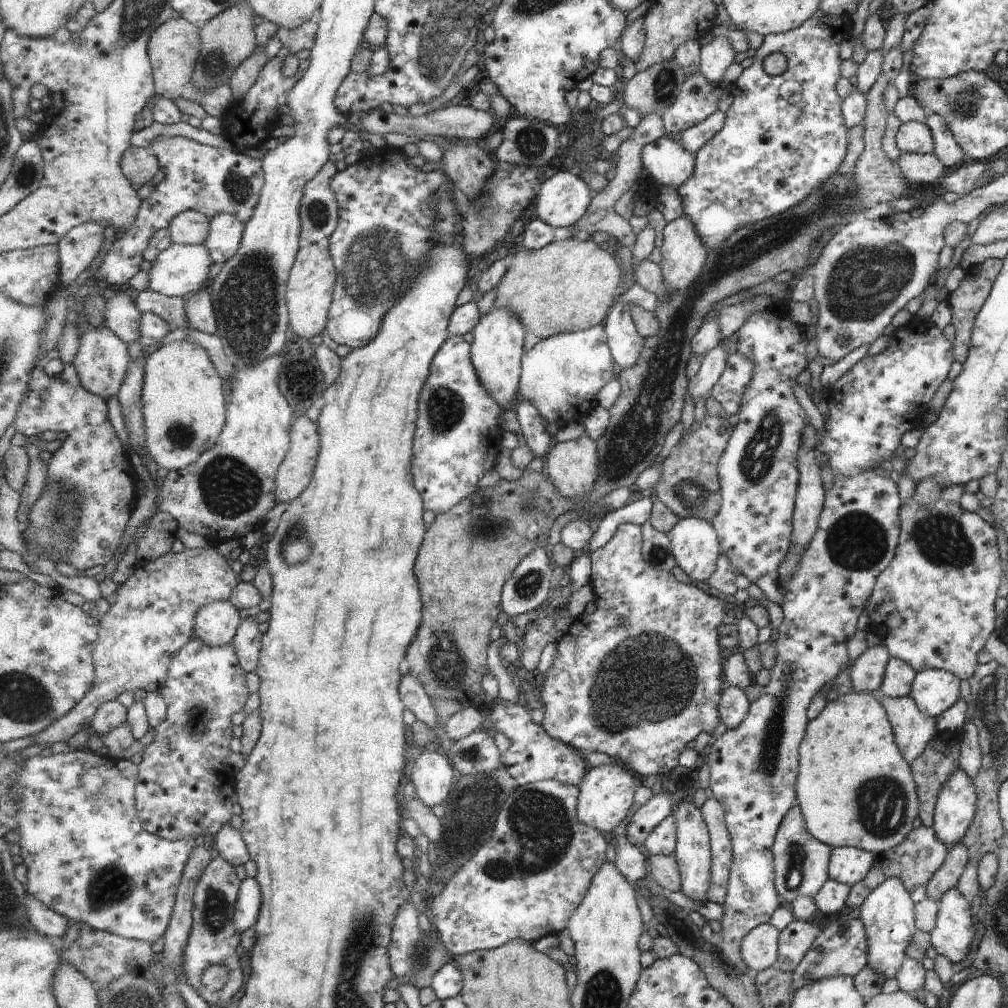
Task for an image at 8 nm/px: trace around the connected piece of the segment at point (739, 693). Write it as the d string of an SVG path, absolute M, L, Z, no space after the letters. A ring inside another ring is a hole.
M728 685L722 694L720 714L728 730L736 730L749 716L751 703L744 690L740 687Z

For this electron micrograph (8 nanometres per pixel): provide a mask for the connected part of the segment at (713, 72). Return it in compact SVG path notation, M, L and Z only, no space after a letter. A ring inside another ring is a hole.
M718 30L717 33L719 35L714 34L715 38L710 44L701 47L699 63L699 72L714 84L721 83L737 53L723 31Z

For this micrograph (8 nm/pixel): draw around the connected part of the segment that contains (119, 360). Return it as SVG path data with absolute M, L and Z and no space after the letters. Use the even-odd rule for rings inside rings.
M90 326L80 341L81 344L74 365L81 375L84 386L93 394L101 395L106 400L111 396L119 396L129 370L133 369L129 344L117 336L108 326L101 329Z

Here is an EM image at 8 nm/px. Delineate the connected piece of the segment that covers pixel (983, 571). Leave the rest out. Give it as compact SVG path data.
M913 495L902 503L899 520L900 536L895 556L876 578L872 596L866 602L870 630L880 637L890 656L904 660L916 673L941 669L960 681L967 680L977 669L978 653L996 630L998 614L994 606L1004 570L995 528L978 514L942 497L930 504L920 504Z

